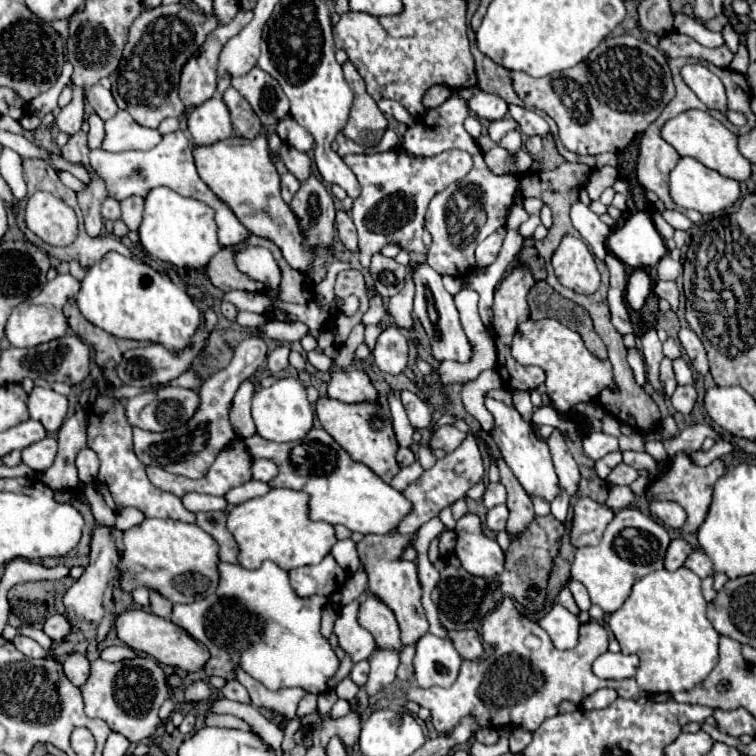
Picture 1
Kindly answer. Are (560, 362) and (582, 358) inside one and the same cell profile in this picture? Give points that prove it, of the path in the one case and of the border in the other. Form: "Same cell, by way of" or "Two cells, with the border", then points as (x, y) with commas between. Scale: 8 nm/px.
Same cell, by way of (571, 362)

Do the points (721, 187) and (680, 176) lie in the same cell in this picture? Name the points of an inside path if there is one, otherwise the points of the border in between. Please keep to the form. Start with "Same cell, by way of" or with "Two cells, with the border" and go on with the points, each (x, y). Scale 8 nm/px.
Same cell, by way of (710, 184)

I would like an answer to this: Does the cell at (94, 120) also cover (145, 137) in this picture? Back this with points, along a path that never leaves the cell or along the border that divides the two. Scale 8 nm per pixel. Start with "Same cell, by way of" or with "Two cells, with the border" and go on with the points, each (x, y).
Two cells, with the border (102, 147), (102, 143), (105, 139), (106, 134), (106, 132), (104, 131), (104, 121)

